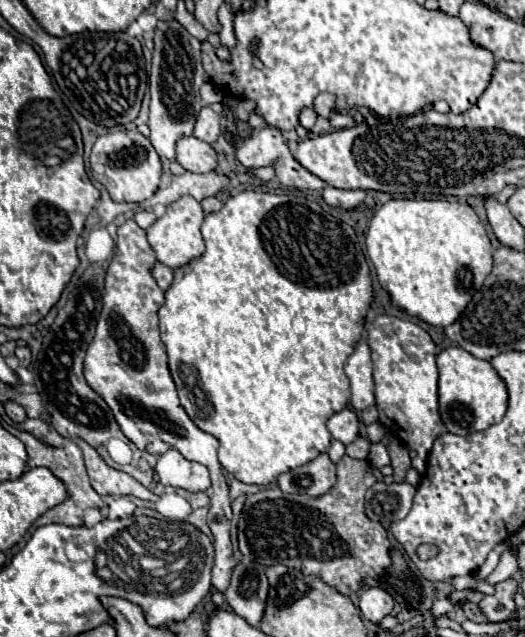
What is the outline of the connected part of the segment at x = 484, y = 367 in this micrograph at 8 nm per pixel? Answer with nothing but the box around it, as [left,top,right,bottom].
[436,347,508,435]

